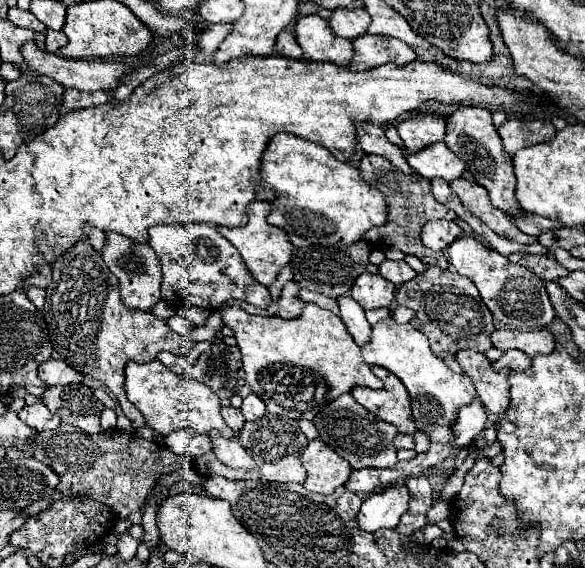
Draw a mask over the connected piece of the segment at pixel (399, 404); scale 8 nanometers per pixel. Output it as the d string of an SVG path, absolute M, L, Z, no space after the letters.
M373 366L371 370L377 378L383 380L385 386L381 390L355 386L351 390L353 398L363 408L367 408L371 414L375 414L375 416L383 418L385 422L391 422L393 426L397 426L397 430L401 434L415 434L415 422L411 418L411 410L409 410L411 400L409 400L409 394L407 394L403 382L385 368Z

